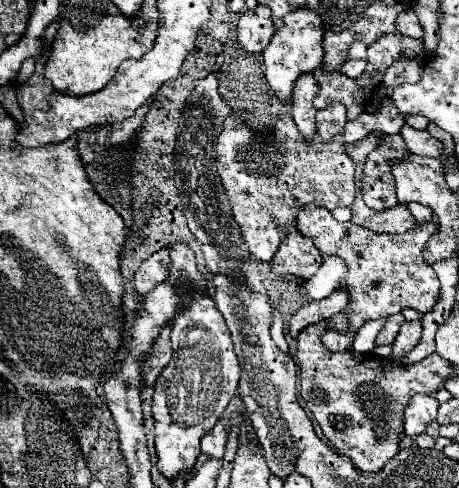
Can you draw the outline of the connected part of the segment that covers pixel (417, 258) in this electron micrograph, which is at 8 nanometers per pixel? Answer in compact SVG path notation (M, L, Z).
M302 205L300 213L296 213L296 229L300 231L300 235L314 241L314 245L322 253L322 259L336 255L348 265L348 273L338 285L338 289L348 291L348 309L344 309L344 315L348 317L348 331L340 333L326 329L326 333L322 333L322 345L328 351L352 349L352 341L358 329L370 319L388 317L392 313L400 313L406 307L428 313L438 301L440 281L434 269L428 267L422 259L426 241L438 231L436 221L414 225L404 235L384 235L368 231L366 227L356 227L352 221L338 223L324 207Z

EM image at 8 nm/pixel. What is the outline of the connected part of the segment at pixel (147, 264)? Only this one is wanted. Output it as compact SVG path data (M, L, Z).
M160 249L150 255L134 273L134 289L138 295L148 293L158 283L164 283L170 273L170 255L168 249Z

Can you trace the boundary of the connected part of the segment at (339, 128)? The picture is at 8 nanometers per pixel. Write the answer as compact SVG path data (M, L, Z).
M332 103L326 109L320 109L316 113L316 129L322 141L330 141L334 135L342 133L346 121L346 109L340 103Z

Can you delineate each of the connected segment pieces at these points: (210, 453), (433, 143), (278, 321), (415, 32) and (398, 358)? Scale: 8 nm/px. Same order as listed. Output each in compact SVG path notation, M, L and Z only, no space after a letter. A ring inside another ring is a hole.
M220 419L216 423L216 427L202 439L200 443L200 451L206 455L206 457L216 457L216 459L222 459L224 455L224 443L226 443L226 437L228 437L228 429L230 429L230 421L226 419Z
M404 125L400 129L400 135L404 137L408 149L414 155L424 155L424 157L440 157L442 155L442 143L438 139L434 139L430 133L426 131L416 131L408 125Z
M274 311L274 323L272 323L272 339L276 341L276 345L288 353L288 343L284 339L284 331L282 331L282 315L278 311Z
M412 9L400 13L400 17L396 19L396 29L402 33L402 35L408 35L408 37L414 37L414 39L422 39L422 27L418 23L418 17Z
M412 321L412 323L404 323L400 327L400 333L392 345L392 353L390 359L394 359L396 363L406 363L406 355L416 347L416 343L420 341L420 333L422 333L422 325L420 321Z

